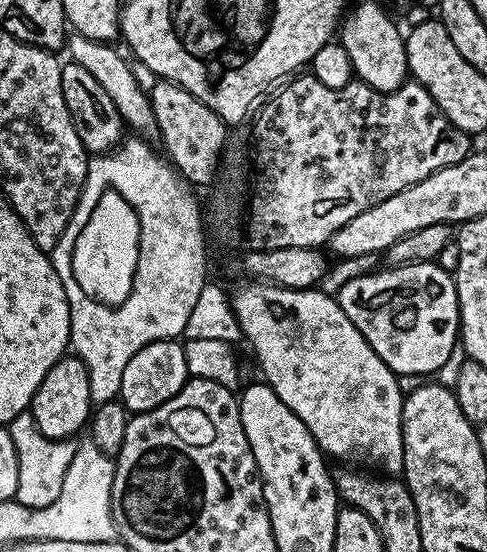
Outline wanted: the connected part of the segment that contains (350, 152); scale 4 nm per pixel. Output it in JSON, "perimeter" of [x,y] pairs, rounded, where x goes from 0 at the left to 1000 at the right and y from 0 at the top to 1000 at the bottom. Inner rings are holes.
{"perimeter":[[[618,132],[585,154],[571,172],[554,170],[534,188],[528,225],[515,230],[524,330],[507,368],[507,440],[517,453],[657,449],[745,379],[828,350],[869,321],[885,321],[885,313],[934,299],[967,277],[967,246],[926,226],[910,197],[893,190],[893,176],[852,147],[834,147],[809,165],[780,165],[739,147],[704,154],[704,161],[671,161],[639,132]]]}

